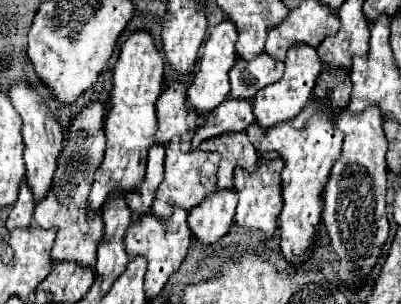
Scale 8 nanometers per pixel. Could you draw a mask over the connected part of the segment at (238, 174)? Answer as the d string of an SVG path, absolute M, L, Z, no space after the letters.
M281 158L267 164L259 162L253 174L245 172L243 168L235 170L235 192L239 196L237 214L235 214L237 226L243 226L247 230L259 230L265 234L265 238L273 238L281 212L281 170L283 170Z

